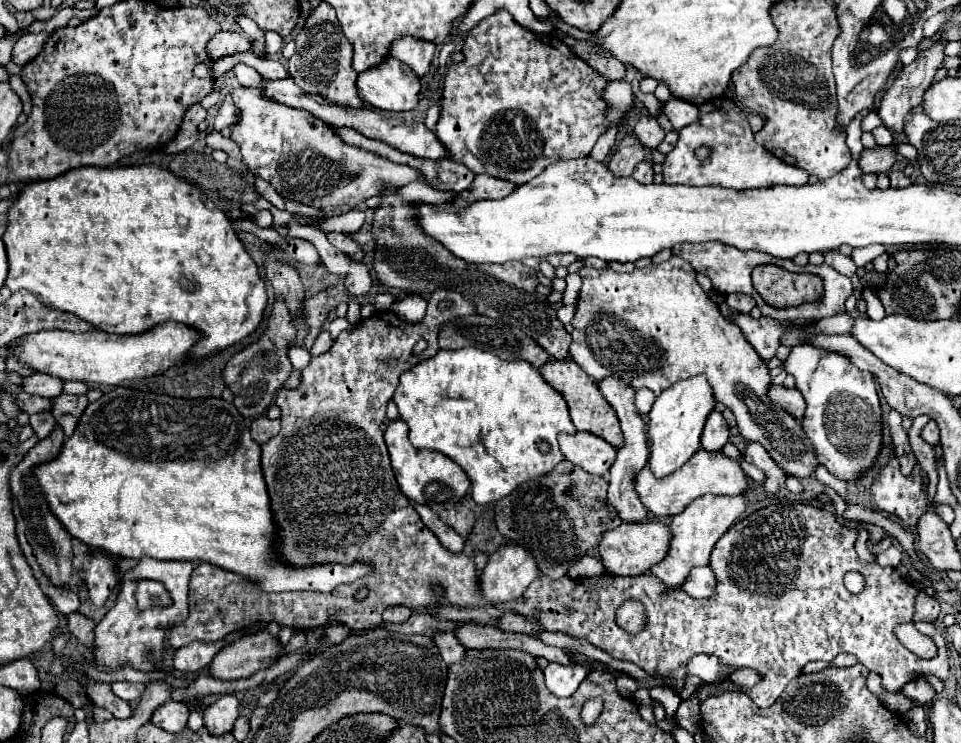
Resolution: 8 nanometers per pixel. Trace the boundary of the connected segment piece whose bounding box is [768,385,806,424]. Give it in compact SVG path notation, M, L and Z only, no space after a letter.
M772 385L770 391L768 391L770 399L778 405L782 405L790 415L794 415L798 419L798 423L802 423L804 412L806 409L806 403L802 399L802 393L794 387L794 389L786 389L786 387L776 387Z

